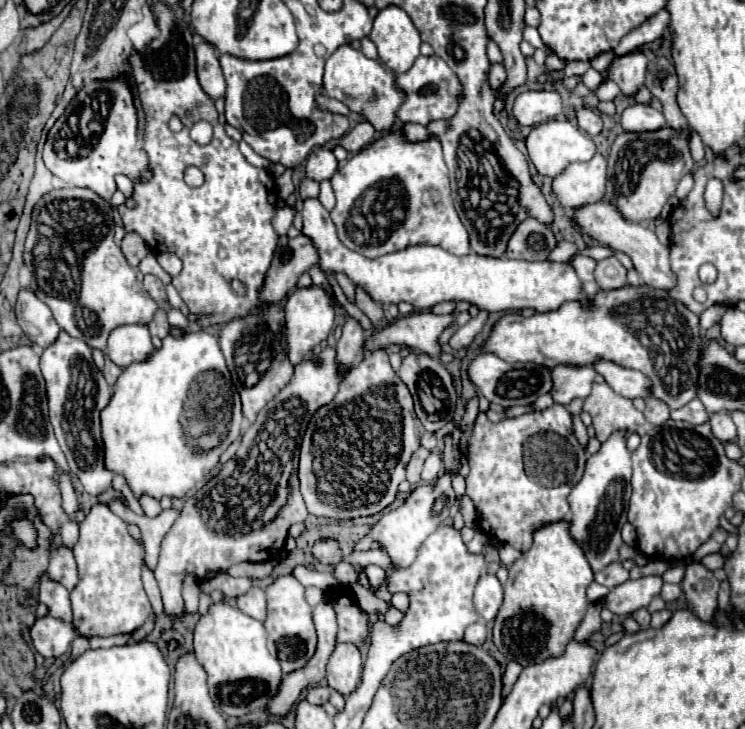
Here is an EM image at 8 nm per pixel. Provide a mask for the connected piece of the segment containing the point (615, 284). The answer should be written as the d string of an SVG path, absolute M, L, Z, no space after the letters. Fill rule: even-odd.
M608 257L608 259L598 261L598 267L596 267L596 271L594 271L596 281L598 281L598 285L600 285L604 291L626 287L626 285L628 285L626 273L628 273L626 267L624 267L616 257Z

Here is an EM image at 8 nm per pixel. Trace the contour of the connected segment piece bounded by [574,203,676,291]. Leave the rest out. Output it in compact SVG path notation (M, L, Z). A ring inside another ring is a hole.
M610 203L584 205L574 211L574 221L582 227L582 231L586 235L594 237L602 245L608 245L612 249L618 249L618 251L624 251L626 255L630 255L636 271L640 273L642 281L648 287L664 289L664 291L670 291L672 287L676 287L676 275L672 273L672 267L670 267L670 247L662 245L658 241L656 233L646 227L646 223L630 223L630 221L622 219L622 215Z

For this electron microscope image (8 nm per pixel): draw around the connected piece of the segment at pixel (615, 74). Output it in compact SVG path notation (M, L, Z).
M630 53L626 57L614 59L610 67L610 79L618 83L620 91L628 97L634 97L638 89L644 85L648 57L644 53Z

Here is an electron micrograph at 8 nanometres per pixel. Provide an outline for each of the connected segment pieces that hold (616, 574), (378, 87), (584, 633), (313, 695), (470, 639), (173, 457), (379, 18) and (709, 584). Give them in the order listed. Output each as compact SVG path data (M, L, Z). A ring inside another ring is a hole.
M616 561L616 563L608 565L606 569L602 569L600 573L596 573L594 579L596 579L600 585L606 585L608 589L612 589L612 587L628 581L628 569L624 569L624 565L622 565L620 561Z
M350 45L338 47L328 59L326 59L326 71L324 71L324 93L332 99L342 101L350 111L360 113L364 119L368 119L378 131L388 131L394 127L396 113L404 101L404 93L396 89L394 75L382 67L380 61L364 57L362 51L352 49Z
M590 603L588 611L586 611L586 615L584 615L584 619L582 619L582 623L580 623L578 629L576 629L574 639L576 639L576 641L586 641L586 639L590 639L592 633L600 629L600 625L602 625L602 619L600 619L600 603Z
M310 687L306 699L314 705L324 705L330 699L330 689L328 687Z
M476 621L476 623L468 625L466 635L464 635L464 641L480 647L486 641L486 623L484 621Z
M192 331L184 337L168 335L162 339L162 349L154 351L144 363L126 367L116 381L116 391L102 411L104 465L108 471L122 475L136 497L150 495L158 501L162 497L184 497L206 479L220 463L224 449L240 435L240 405L240 395L230 381L218 337L206 331Z
M390 5L376 15L370 39L380 51L380 61L396 75L408 71L420 55L420 33L408 13L396 5Z
M692 561L686 569L682 589L688 605L702 621L714 621L718 611L718 579L712 571L702 567L698 561Z

